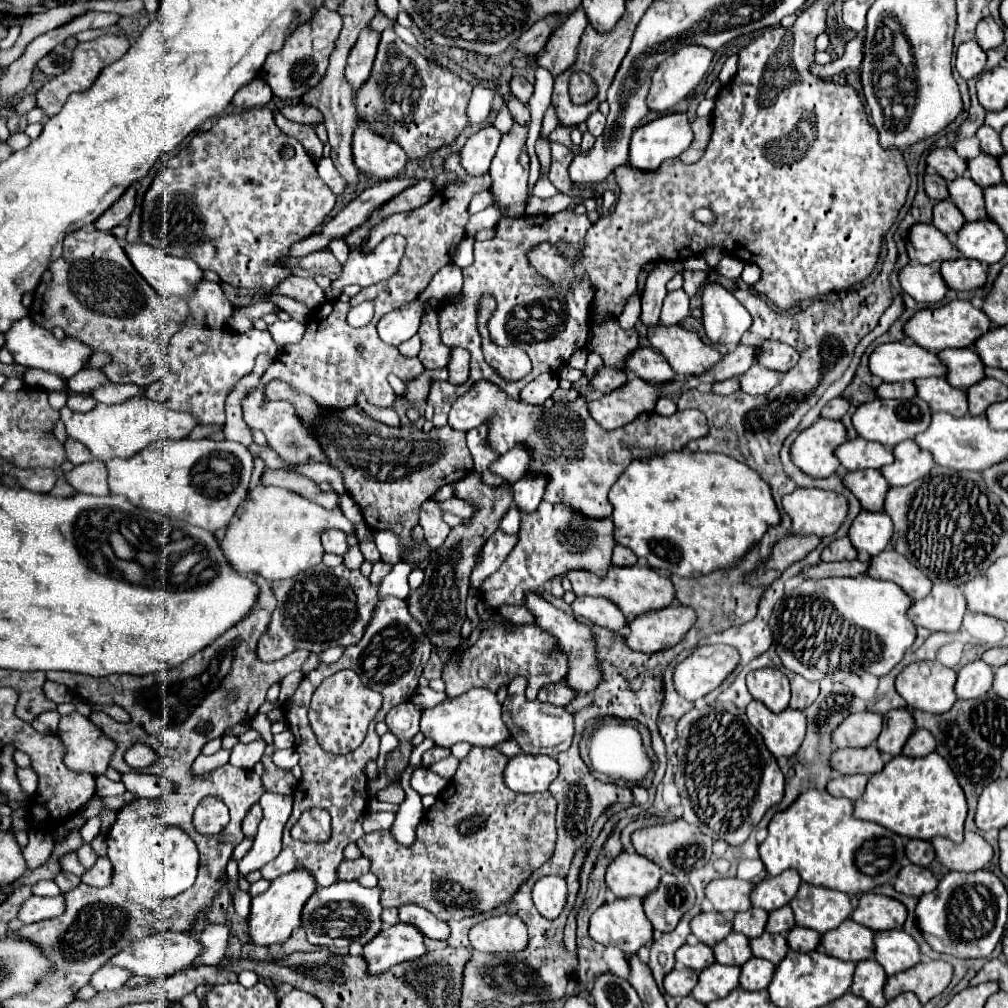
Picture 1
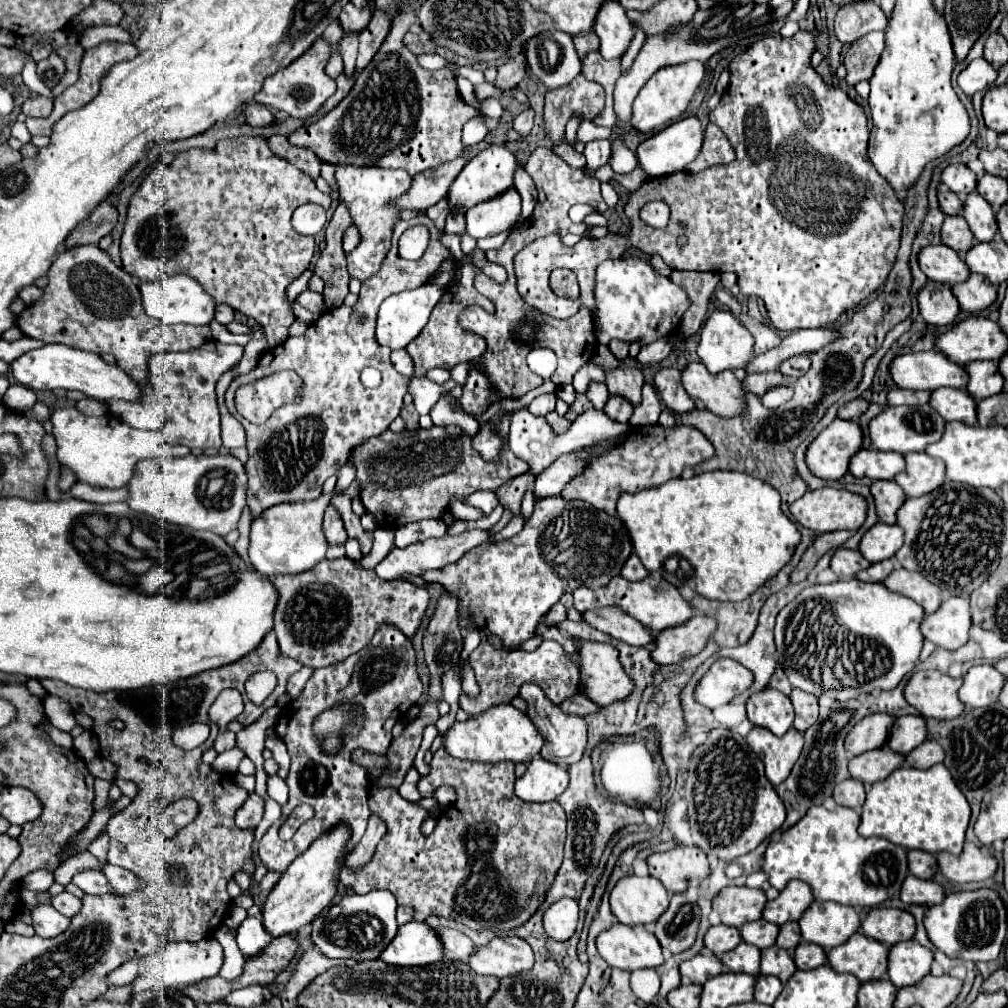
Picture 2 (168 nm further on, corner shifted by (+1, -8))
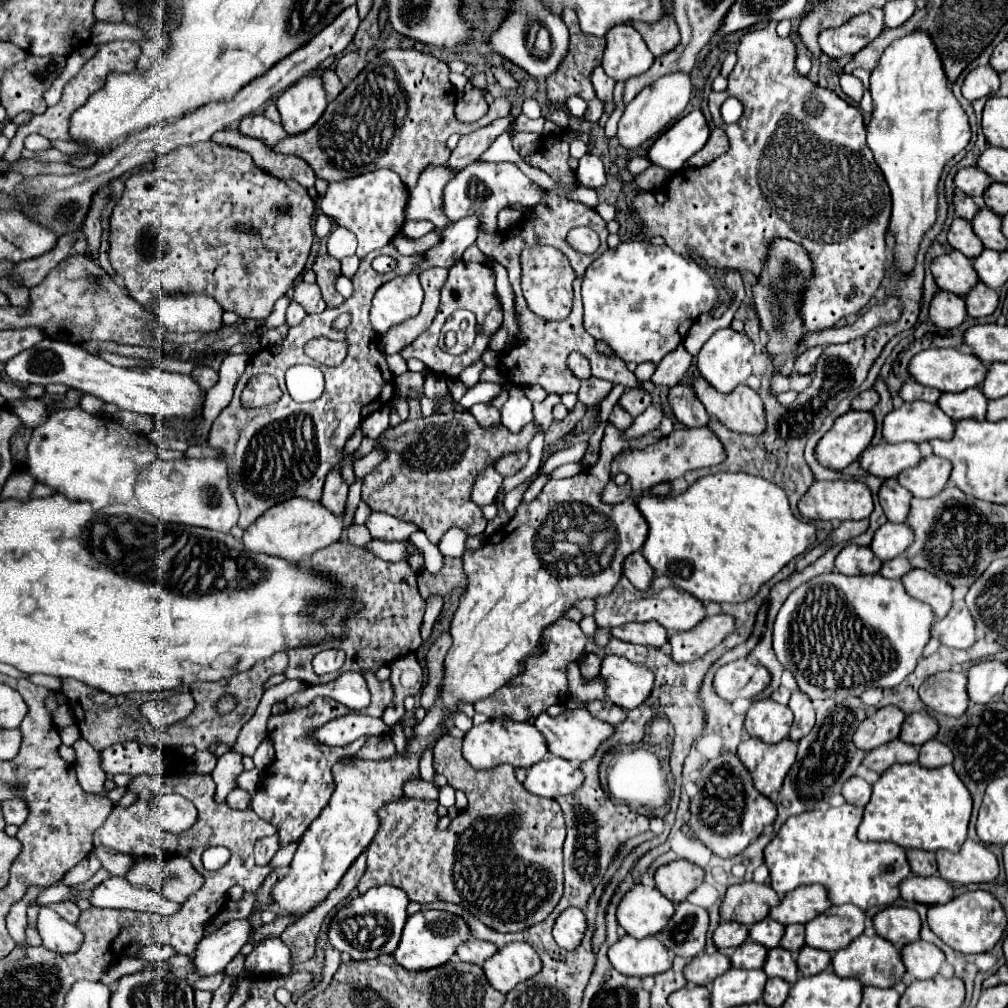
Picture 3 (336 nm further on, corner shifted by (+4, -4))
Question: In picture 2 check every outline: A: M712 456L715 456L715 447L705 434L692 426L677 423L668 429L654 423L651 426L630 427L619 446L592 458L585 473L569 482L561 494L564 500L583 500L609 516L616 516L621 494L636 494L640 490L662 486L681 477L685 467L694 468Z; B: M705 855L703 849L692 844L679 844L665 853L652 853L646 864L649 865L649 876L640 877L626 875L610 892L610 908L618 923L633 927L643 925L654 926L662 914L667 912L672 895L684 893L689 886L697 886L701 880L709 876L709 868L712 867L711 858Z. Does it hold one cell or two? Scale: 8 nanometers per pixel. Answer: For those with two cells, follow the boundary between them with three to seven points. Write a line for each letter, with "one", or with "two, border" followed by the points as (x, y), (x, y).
A: one
B: two, border (650, 875), (662, 885), (672, 894)

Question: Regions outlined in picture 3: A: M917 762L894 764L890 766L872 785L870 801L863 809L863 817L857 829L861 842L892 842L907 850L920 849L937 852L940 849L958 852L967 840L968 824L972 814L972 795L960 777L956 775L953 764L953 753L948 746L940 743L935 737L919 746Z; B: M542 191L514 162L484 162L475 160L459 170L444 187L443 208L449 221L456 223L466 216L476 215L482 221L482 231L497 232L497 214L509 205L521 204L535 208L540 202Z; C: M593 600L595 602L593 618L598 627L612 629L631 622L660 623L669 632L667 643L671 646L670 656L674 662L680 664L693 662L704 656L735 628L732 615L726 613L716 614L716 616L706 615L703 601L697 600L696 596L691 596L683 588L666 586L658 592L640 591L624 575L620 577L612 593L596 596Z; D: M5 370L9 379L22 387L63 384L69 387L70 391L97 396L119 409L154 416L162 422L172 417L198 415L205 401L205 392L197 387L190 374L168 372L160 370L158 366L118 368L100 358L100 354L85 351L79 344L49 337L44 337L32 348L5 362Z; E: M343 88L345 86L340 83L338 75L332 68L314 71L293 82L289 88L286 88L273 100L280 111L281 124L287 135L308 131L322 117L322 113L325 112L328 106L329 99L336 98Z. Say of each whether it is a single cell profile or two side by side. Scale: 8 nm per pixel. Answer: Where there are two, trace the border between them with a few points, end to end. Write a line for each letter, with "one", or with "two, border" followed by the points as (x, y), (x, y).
A: two, border (916, 763), (924, 767), (939, 767), (950, 764)
B: one
C: two, border (707, 615), (690, 629), (674, 630), (669, 633)
D: one
E: two, border (318, 71), (324, 83), (323, 88), (329, 98)

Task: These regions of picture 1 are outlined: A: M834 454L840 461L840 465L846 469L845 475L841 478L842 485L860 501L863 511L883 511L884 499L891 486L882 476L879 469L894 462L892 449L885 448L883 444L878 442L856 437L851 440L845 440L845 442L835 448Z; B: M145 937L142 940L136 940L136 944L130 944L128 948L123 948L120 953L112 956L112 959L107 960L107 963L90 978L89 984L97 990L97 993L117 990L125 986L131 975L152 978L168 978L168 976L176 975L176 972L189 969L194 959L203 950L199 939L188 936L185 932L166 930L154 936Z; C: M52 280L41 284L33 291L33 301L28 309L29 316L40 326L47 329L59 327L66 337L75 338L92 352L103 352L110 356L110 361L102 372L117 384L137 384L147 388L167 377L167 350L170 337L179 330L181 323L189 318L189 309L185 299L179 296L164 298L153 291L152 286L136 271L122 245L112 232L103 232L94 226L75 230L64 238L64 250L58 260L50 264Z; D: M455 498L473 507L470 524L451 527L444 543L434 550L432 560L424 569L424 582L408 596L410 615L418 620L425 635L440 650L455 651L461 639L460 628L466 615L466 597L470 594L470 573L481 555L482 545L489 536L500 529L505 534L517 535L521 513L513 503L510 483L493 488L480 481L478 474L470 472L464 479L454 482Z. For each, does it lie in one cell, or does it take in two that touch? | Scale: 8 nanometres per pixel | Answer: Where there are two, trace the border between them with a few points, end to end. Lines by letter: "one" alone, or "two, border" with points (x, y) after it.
A: two, border (878, 469), (865, 468), (846, 472)
B: two, border (106, 965), (123, 967), (130, 975)
C: one
D: two, border (512, 502), (501, 517), (499, 528)

